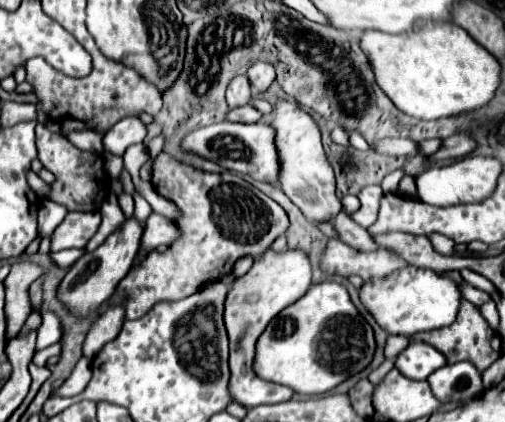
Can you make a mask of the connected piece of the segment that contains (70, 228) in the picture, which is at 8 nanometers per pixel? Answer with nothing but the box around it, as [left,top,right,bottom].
[51,211,101,251]

